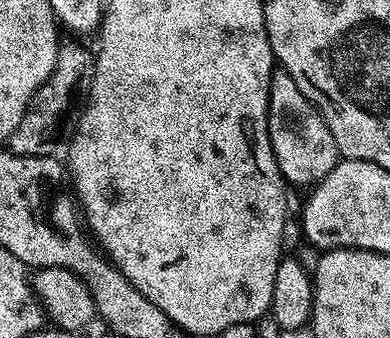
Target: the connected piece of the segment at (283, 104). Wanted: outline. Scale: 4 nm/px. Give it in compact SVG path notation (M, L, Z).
M280 67L274 68L269 84L267 131L279 171L290 186L312 187L337 165L339 154L335 139L323 115L309 102L307 95L299 91L299 83L295 83L295 79L291 79L291 75Z

